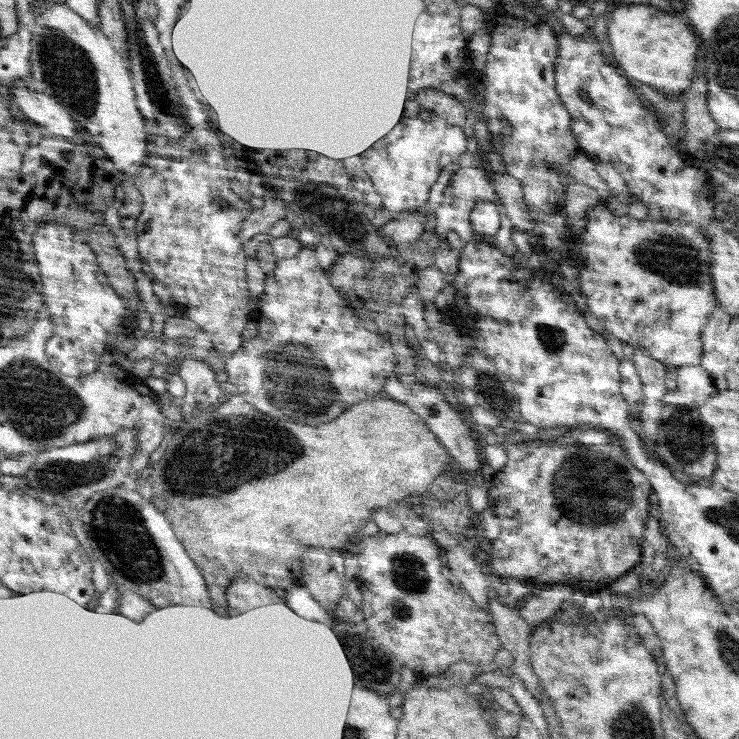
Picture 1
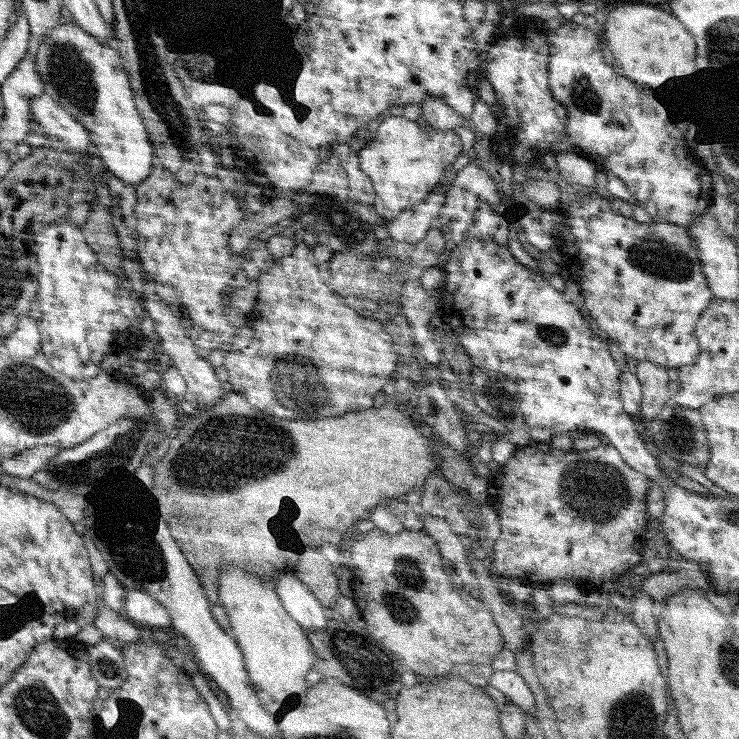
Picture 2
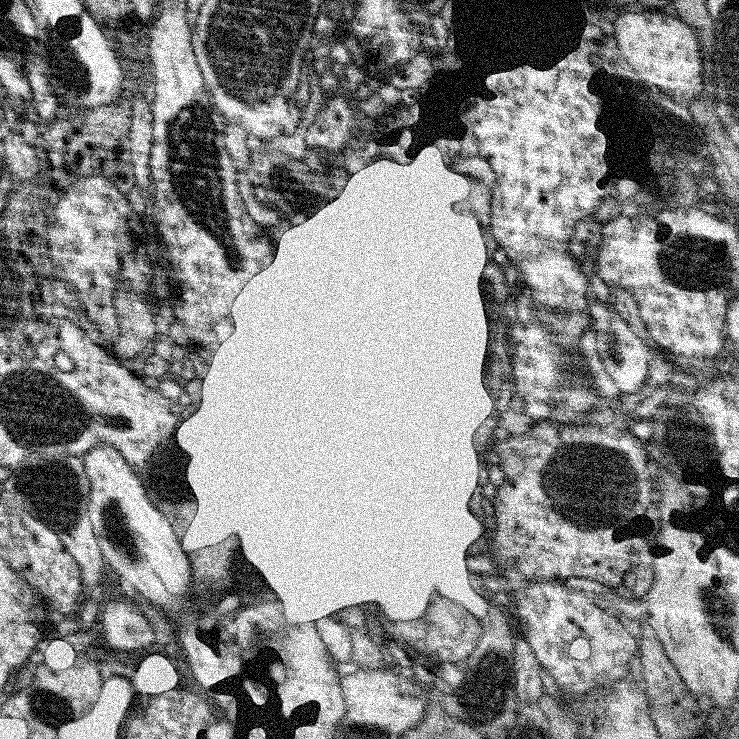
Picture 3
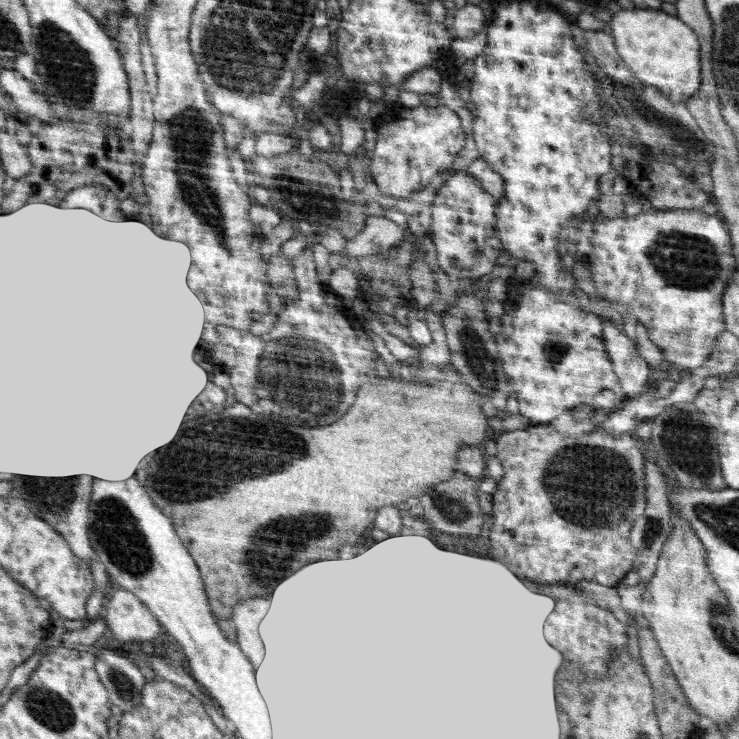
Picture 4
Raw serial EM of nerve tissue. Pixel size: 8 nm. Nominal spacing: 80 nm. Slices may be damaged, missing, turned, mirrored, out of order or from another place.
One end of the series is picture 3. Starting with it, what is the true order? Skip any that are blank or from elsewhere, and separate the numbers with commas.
3, 4, 1, 2

